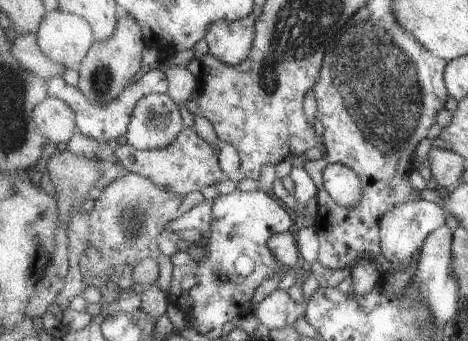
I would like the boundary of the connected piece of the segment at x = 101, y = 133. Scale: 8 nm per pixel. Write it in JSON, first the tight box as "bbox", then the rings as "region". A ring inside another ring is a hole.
{"bbox":[48,65,169,143],"region":[[[156,65],[151,67],[150,71],[145,73],[136,83],[128,86],[123,93],[118,95],[116,99],[113,99],[113,102],[107,105],[98,105],[84,95],[78,86],[73,87],[67,84],[61,75],[48,80],[49,96],[65,101],[76,112],[76,121],[83,134],[95,140],[112,143],[115,143],[117,138],[127,134],[135,107],[143,97],[153,93],[168,93],[169,87],[167,75]]]}

